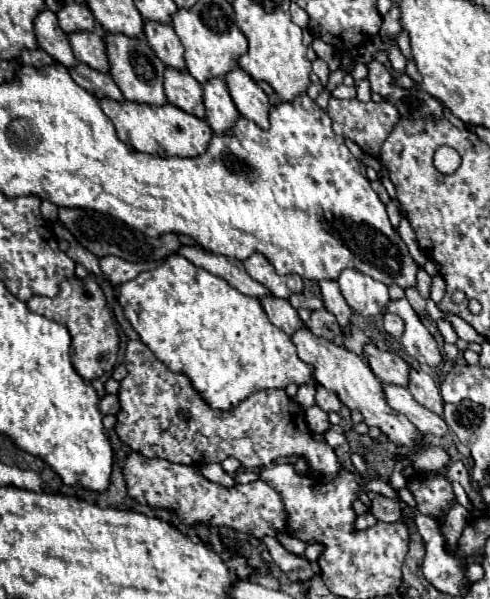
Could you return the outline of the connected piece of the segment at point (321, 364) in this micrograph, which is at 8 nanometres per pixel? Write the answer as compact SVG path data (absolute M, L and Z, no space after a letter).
M305 325L299 327L297 331L293 331L293 335L289 335L293 345L297 347L297 355L301 361L313 365L313 377L319 385L331 389L337 393L337 397L341 399L343 405L347 405L349 409L359 409L363 413L363 421L369 427L379 427L381 433L385 433L391 441L399 443L399 445L413 445L417 439L417 427L401 413L393 413L393 409L389 409L387 401L381 397L381 381L373 375L373 371L369 369L369 365L355 355L353 351L339 347L335 343L331 343L325 337L317 337L313 335Z

